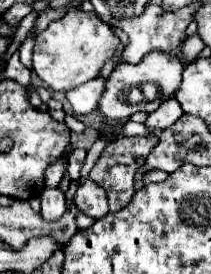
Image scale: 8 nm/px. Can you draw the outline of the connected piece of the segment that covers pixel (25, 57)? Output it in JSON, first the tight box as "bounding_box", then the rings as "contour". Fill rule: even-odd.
{"bounding_box":[19,36,36,69],"contour":[[[28,36],[19,48],[20,60],[29,69],[32,68],[32,50],[35,45],[35,41],[36,38]]]}

